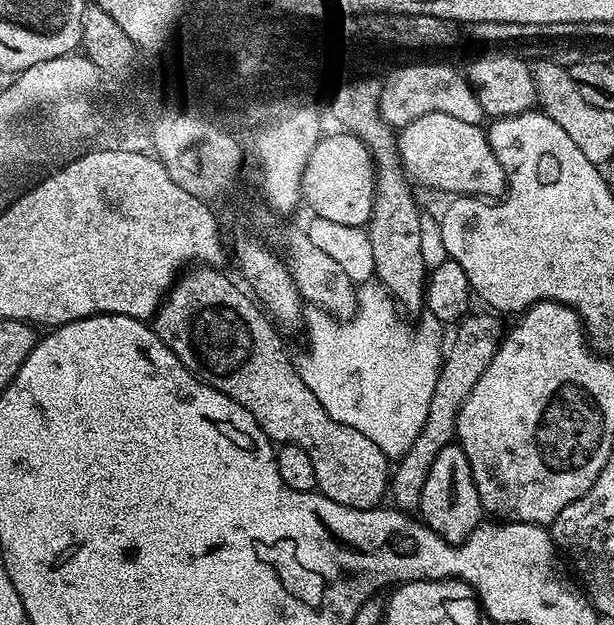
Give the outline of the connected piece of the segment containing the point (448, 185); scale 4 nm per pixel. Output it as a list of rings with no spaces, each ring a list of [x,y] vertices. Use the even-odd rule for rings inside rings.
[[[422,115],[399,130],[396,150],[400,153],[400,162],[404,165],[407,176],[416,185],[425,185],[426,188],[437,189],[440,193],[452,193],[448,195],[471,195],[476,199],[496,199],[505,192],[504,168],[502,163],[498,163],[498,155],[494,155],[488,142],[488,134],[480,125],[462,123],[462,119],[454,119],[454,115]]]

